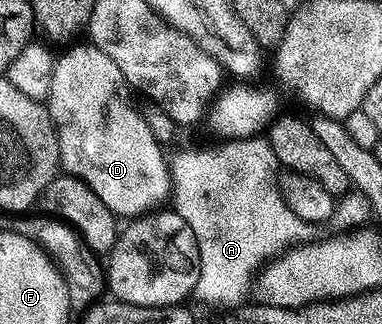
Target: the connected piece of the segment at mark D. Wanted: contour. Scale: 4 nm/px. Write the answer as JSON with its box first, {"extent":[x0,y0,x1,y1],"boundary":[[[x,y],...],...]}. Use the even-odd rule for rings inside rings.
{"extent":[44,41,172,217],"boundary":[[[83,41],[83,43],[75,42],[73,45],[67,46],[63,55],[59,54],[54,61],[54,68],[52,69],[52,85],[48,89],[48,97],[44,100],[48,113],[50,114],[50,120],[54,123],[54,133],[58,137],[58,158],[61,166],[64,168],[67,176],[74,176],[80,181],[86,183],[87,187],[91,189],[92,193],[100,197],[104,205],[108,207],[111,213],[115,217],[137,217],[153,212],[155,209],[161,208],[162,203],[167,202],[168,196],[172,191],[172,171],[168,166],[168,159],[162,156],[162,147],[158,144],[158,139],[154,136],[154,131],[150,128],[150,123],[133,107],[130,103],[125,103],[124,100],[118,96],[117,83],[123,82],[120,69],[116,69],[116,61],[112,61],[112,57],[108,57],[108,53],[104,53],[99,47],[94,46],[89,41]]]}

